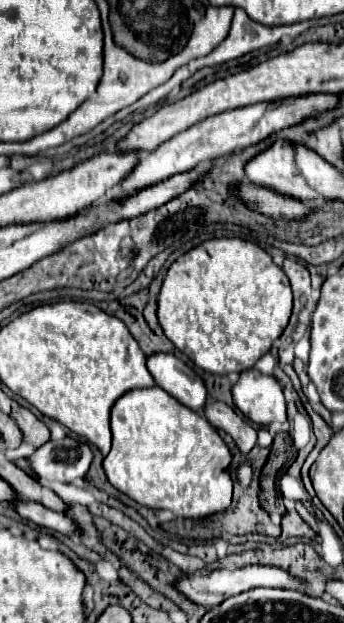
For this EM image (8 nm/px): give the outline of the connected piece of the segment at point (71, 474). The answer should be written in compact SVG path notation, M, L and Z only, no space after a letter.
M65 437L61 441L49 439L41 447L37 447L33 455L27 457L27 461L41 479L77 483L89 469L91 449L87 443L73 437Z

